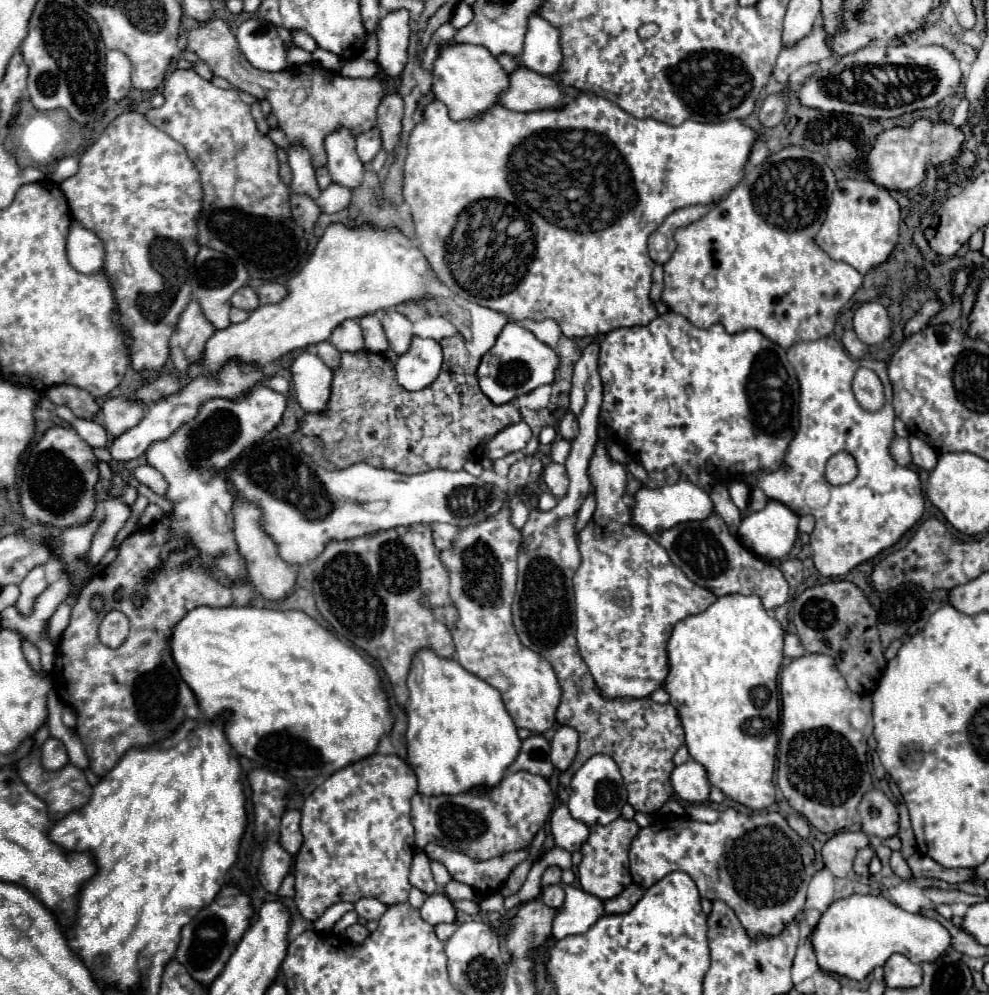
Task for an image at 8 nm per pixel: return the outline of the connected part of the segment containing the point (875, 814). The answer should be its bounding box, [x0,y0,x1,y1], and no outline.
[859,790,899,838]

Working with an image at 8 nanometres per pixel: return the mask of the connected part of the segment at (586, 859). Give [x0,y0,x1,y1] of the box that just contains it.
[579,818,639,900]

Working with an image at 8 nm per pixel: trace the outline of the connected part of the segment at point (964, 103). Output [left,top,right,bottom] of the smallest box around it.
[951,98,969,126]

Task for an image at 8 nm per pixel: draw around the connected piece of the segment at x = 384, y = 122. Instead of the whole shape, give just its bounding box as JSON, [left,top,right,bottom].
[377,90,403,152]

